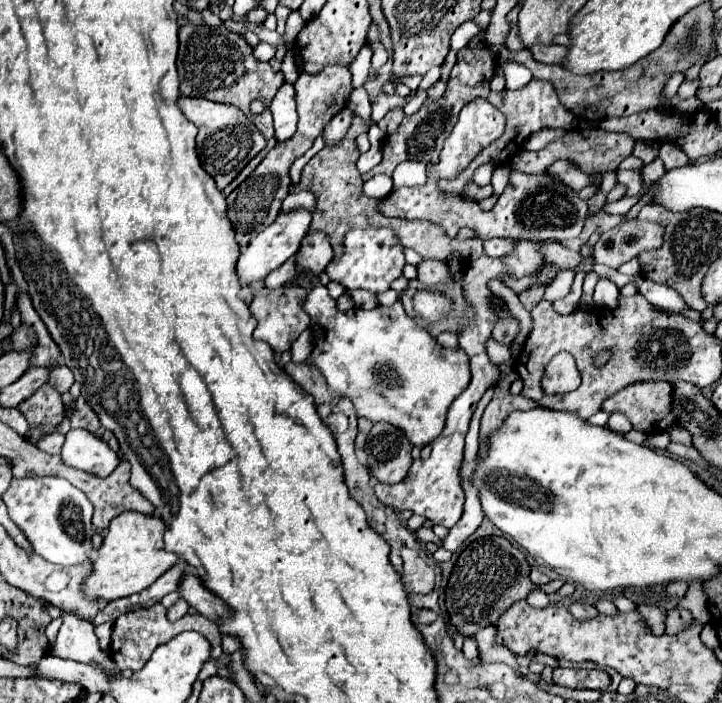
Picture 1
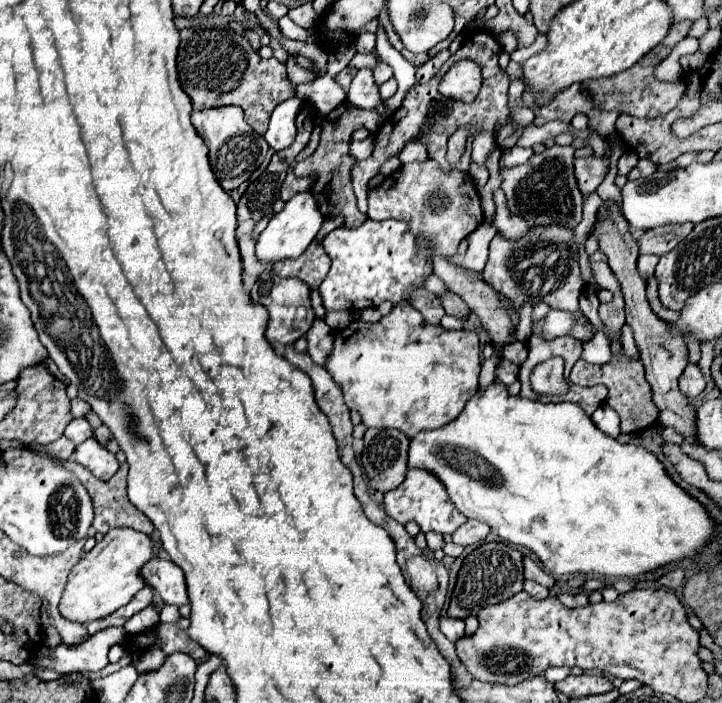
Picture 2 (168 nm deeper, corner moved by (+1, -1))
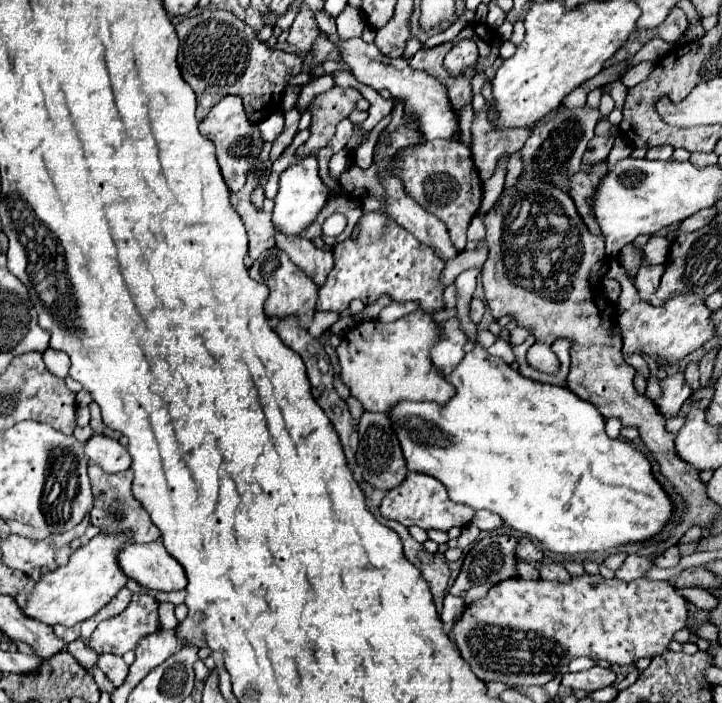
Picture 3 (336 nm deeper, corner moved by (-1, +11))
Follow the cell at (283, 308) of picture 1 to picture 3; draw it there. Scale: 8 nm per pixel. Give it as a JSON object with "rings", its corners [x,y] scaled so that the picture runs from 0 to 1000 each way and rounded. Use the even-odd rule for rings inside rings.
{"rings":[[[377,356],[363,361],[346,381],[346,393],[360,401],[368,404],[374,410],[374,421],[366,432],[366,444],[371,452],[396,452],[396,450],[407,450],[413,452],[413,461],[418,461],[418,467],[427,467],[432,461],[432,452],[438,447],[438,427],[440,427],[440,407],[416,384],[410,381],[402,367],[388,358],[388,356]]]}

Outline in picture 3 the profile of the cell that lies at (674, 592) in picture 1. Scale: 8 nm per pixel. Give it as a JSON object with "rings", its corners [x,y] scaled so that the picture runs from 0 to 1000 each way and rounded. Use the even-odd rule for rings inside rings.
{"rings":[[[931,777],[931,780],[925,780],[917,791],[911,791],[911,794],[906,797],[906,805],[911,805],[911,808],[931,808],[931,805],[936,805],[939,799],[942,799],[939,777]]]}

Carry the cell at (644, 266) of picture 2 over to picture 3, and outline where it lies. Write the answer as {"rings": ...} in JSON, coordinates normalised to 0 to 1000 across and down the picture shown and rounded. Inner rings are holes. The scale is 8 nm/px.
{"rings":[[[900,336],[900,341],[892,350],[892,367],[898,376],[920,376],[925,364],[928,344],[920,336]]]}

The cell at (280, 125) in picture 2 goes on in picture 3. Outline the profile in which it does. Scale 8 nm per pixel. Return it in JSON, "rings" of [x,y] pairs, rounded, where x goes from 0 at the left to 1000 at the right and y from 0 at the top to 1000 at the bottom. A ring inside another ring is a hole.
{"rings":[[[382,156],[371,168],[366,168],[357,179],[360,179],[363,196],[368,202],[380,202],[391,191],[391,185],[393,185],[393,162],[388,156]]]}

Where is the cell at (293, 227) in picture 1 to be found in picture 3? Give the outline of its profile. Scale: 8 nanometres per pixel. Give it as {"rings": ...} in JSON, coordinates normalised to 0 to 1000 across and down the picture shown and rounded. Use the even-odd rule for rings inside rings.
{"rings":[[[424,222],[413,233],[396,239],[388,250],[388,267],[380,282],[382,293],[377,302],[377,319],[382,330],[393,336],[416,336],[440,307],[440,302],[452,293],[454,284],[454,265],[440,250],[440,230],[438,222]]]}

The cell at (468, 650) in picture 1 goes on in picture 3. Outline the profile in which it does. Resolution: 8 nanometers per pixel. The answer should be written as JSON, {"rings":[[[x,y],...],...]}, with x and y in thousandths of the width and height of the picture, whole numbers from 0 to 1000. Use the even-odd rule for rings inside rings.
{"rings":[[[673,828],[673,831],[665,831],[665,834],[657,834],[657,836],[651,836],[645,845],[643,845],[643,856],[651,862],[657,853],[665,853],[668,848],[673,848],[673,842],[679,839],[679,828]]]}

